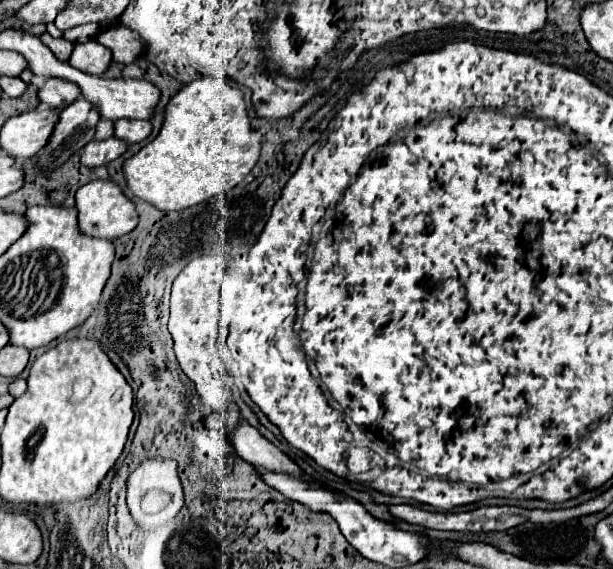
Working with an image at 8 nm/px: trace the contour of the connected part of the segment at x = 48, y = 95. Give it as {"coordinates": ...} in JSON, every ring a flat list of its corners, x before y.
{"coordinates":[[48,78,46,84,40,88,38,98,40,102,48,104,50,108,66,108,80,96,80,88,70,82,70,80,60,80,60,78]]}

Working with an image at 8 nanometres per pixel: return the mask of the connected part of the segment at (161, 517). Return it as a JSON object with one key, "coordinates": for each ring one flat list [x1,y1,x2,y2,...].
{"coordinates":[[146,458,142,460,136,470,128,476,128,494,126,502,130,508,132,518,136,520,138,526,144,530,154,530,162,526,164,522,170,522,176,518,184,504,184,494,182,494,182,484,176,472,176,462,174,460,162,460,162,458]]}

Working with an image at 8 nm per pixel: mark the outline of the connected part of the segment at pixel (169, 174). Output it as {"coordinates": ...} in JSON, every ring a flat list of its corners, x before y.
{"coordinates":[[218,78,194,80,182,86,180,92,168,102,166,120,156,140,152,140,136,156,124,162,128,188,138,198,150,202,152,206,160,210,184,210,204,200,210,200,214,196,226,194,234,186,238,186,256,166,258,152,250,150,252,144,248,144,248,136,254,136,254,134,250,128,250,118,246,112,242,92]]}

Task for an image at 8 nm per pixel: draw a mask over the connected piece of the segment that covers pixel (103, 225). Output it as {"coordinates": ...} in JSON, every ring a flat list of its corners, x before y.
{"coordinates":[[92,180,92,182,84,184,76,192,76,208,78,208,80,230,86,236,116,240,116,238,132,232,138,224,138,212,136,212,134,202,112,180]]}

